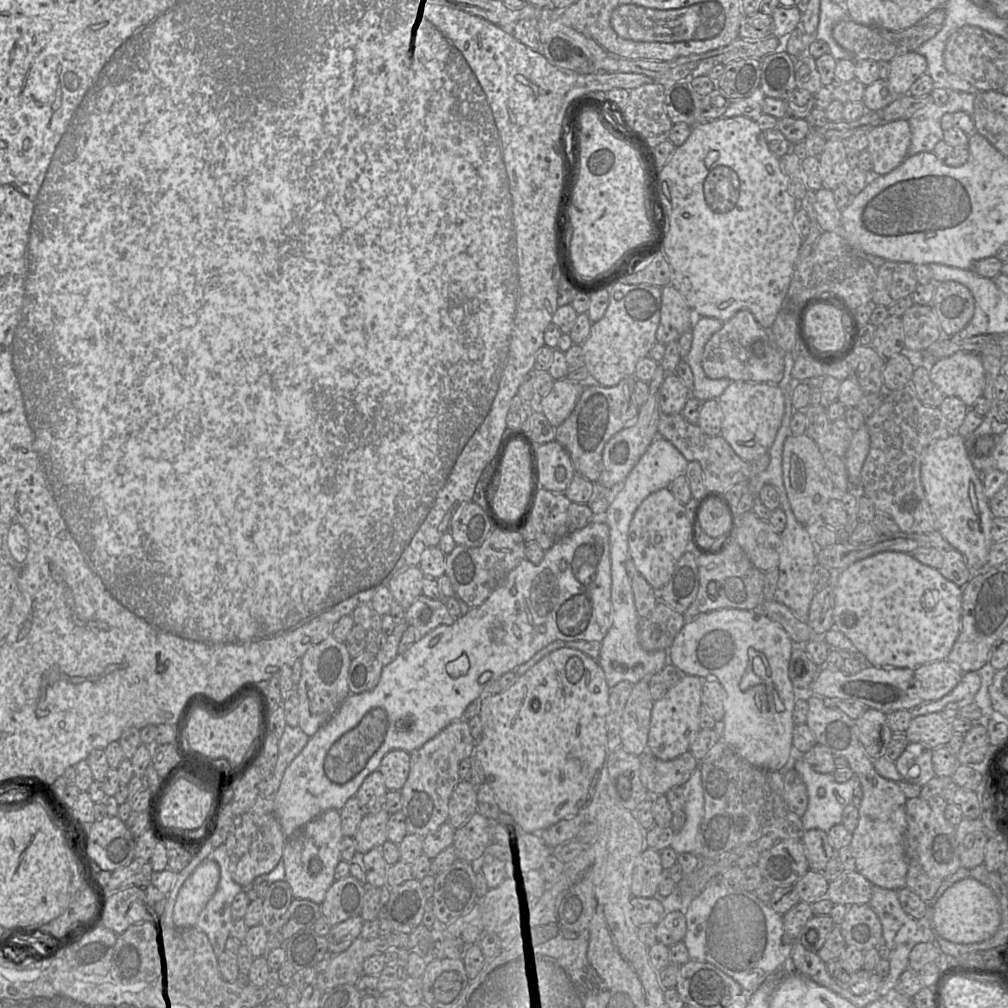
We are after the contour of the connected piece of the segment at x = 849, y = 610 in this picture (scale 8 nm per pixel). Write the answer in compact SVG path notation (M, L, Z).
M886 551L860 560L848 568L836 573L835 607L833 611L835 629L843 633L860 651L869 665L880 668L913 668L923 664L945 660L949 655L961 630L962 588L947 580L939 570L917 561L910 553Z

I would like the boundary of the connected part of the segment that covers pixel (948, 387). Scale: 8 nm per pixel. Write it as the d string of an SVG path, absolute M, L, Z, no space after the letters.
M957 352L929 364L929 376L945 395L958 397L969 408L983 395L986 375L979 354Z

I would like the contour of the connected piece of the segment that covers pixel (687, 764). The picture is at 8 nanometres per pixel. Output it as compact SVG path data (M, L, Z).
M687 751L671 760L661 760L650 753L641 757L641 780L651 795L666 794L668 790L677 786L683 786L698 766L698 760L690 751Z

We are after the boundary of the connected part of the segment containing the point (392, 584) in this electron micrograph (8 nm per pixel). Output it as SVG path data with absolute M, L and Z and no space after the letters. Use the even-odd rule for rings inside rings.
M411 566L393 575L386 586L394 601L405 609L422 595L425 576L418 566Z

